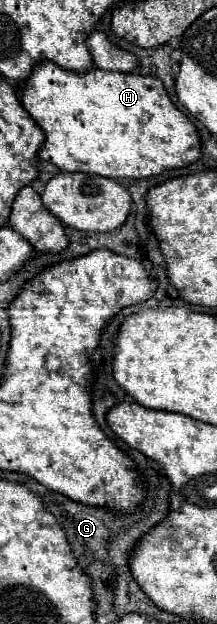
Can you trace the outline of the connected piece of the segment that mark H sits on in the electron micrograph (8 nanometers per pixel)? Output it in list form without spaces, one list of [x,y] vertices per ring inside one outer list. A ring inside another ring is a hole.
[[[46,60],[46,62],[40,62],[38,66],[32,68],[32,74],[22,82],[22,106],[24,110],[36,120],[36,124],[44,130],[44,144],[38,152],[40,160],[48,160],[52,162],[54,166],[58,166],[62,172],[90,172],[90,174],[100,174],[100,176],[106,176],[106,178],[148,178],[148,176],[154,176],[154,174],[160,174],[164,172],[166,168],[182,168],[186,164],[192,164],[200,158],[200,138],[196,134],[196,128],[192,126],[192,122],[170,102],[162,82],[154,76],[142,76],[142,74],[134,74],[134,72],[108,72],[108,70],[98,70],[98,68],[92,68],[88,72],[70,72],[70,70],[64,70],[60,66],[56,66],[54,62]]]

